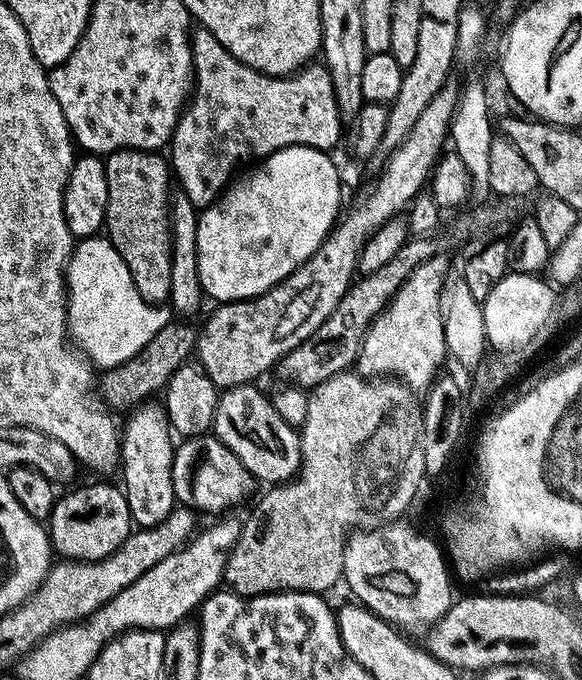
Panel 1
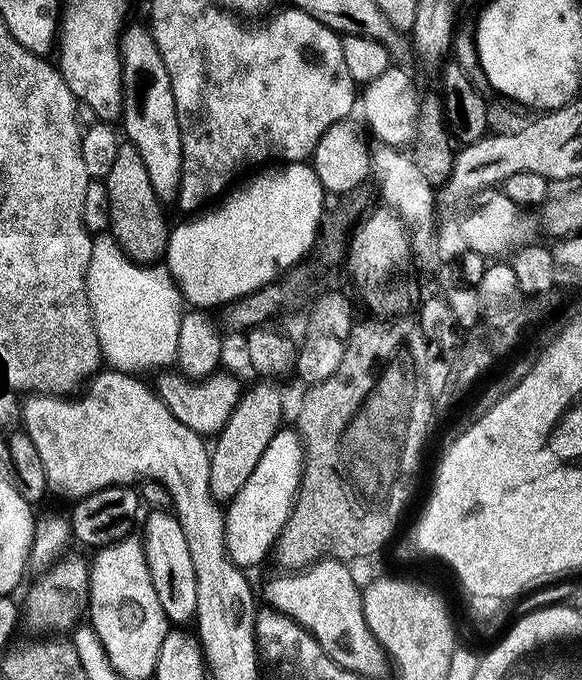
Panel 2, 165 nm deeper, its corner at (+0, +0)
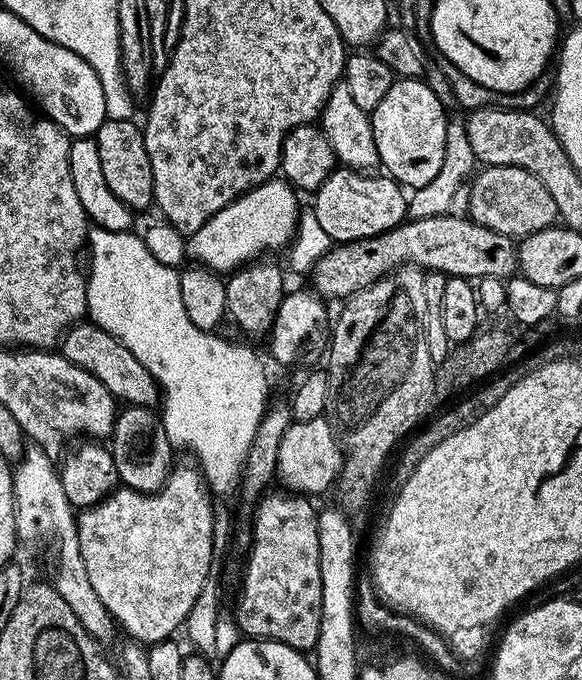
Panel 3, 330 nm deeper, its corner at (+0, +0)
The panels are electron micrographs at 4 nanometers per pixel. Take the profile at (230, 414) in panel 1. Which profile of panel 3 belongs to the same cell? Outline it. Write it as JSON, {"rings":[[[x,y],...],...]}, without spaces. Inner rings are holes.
{"rings":[[[73,324],[62,337],[62,354],[70,362],[74,362],[74,366],[94,374],[94,378],[98,378],[98,382],[102,382],[102,386],[106,386],[106,390],[110,390],[110,394],[125,405],[151,409],[155,400],[157,403],[161,399],[160,385],[144,369],[142,362],[138,362],[138,358],[134,358],[134,354],[130,354],[130,350],[126,350],[122,342],[118,342],[97,324]]]}

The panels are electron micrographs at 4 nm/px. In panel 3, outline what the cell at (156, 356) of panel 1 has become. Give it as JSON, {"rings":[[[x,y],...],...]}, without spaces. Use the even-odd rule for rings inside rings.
{"rings":[[[452,215],[409,219],[389,232],[368,236],[365,240],[337,243],[312,268],[311,287],[325,301],[343,302],[358,290],[405,266],[415,266],[429,273],[441,272],[446,277],[467,276],[473,282],[482,276],[507,281],[517,275],[518,244],[513,237],[498,234],[463,215]]]}

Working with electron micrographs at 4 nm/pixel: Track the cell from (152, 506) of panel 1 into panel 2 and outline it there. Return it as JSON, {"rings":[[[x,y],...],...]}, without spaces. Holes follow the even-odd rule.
{"rings":[[[152,510],[148,514],[144,520],[142,543],[150,582],[154,582],[154,591],[158,593],[158,602],[169,625],[191,625],[198,606],[198,582],[194,574],[194,561],[190,558],[190,546],[186,546],[186,534],[182,534],[182,526],[171,511]]]}

